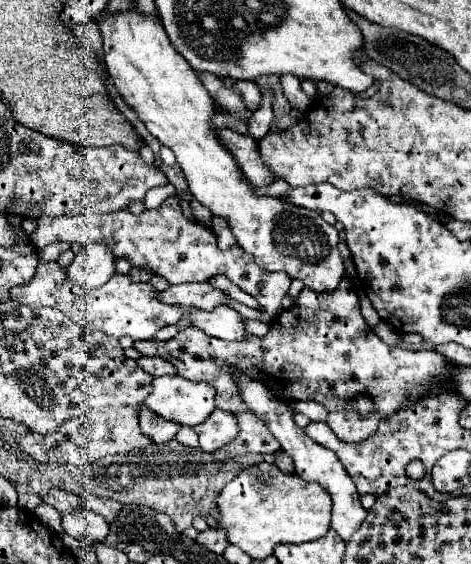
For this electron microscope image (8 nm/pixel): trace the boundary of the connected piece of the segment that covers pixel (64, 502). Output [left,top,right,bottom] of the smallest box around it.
[44,490,84,514]

